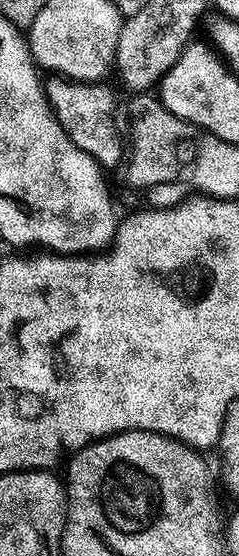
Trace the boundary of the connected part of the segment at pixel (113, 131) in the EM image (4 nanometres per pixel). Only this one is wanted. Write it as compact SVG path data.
M52 79L52 82L47 82L46 92L48 95L48 101L52 105L52 113L58 119L58 123L64 130L66 131L66 135L74 142L77 147L79 147L82 151L86 151L86 155L90 155L95 159L98 164L103 167L105 170L111 171L112 168L115 167L116 164L119 166L121 162L125 160L126 157L126 145L122 140L122 129L116 126L116 97L111 93L110 90L107 89L107 84L104 83L79 83L73 82L67 79Z

